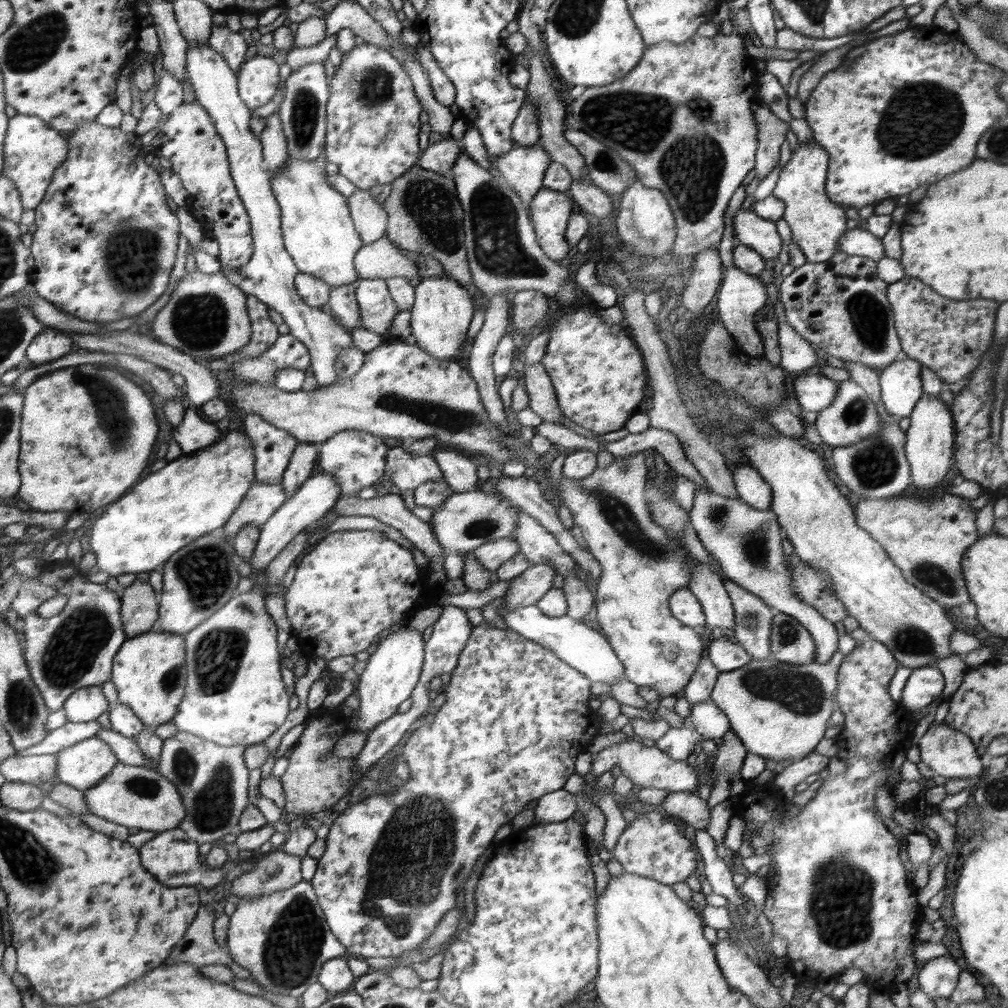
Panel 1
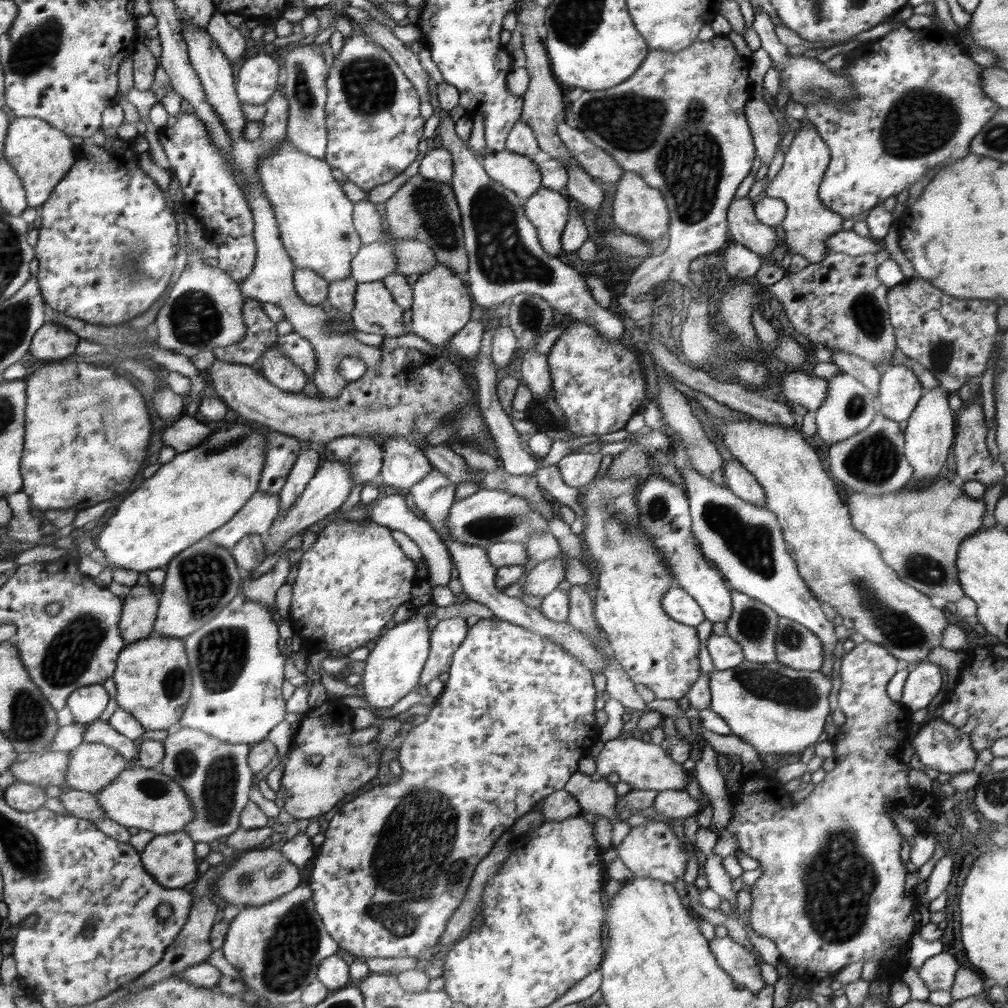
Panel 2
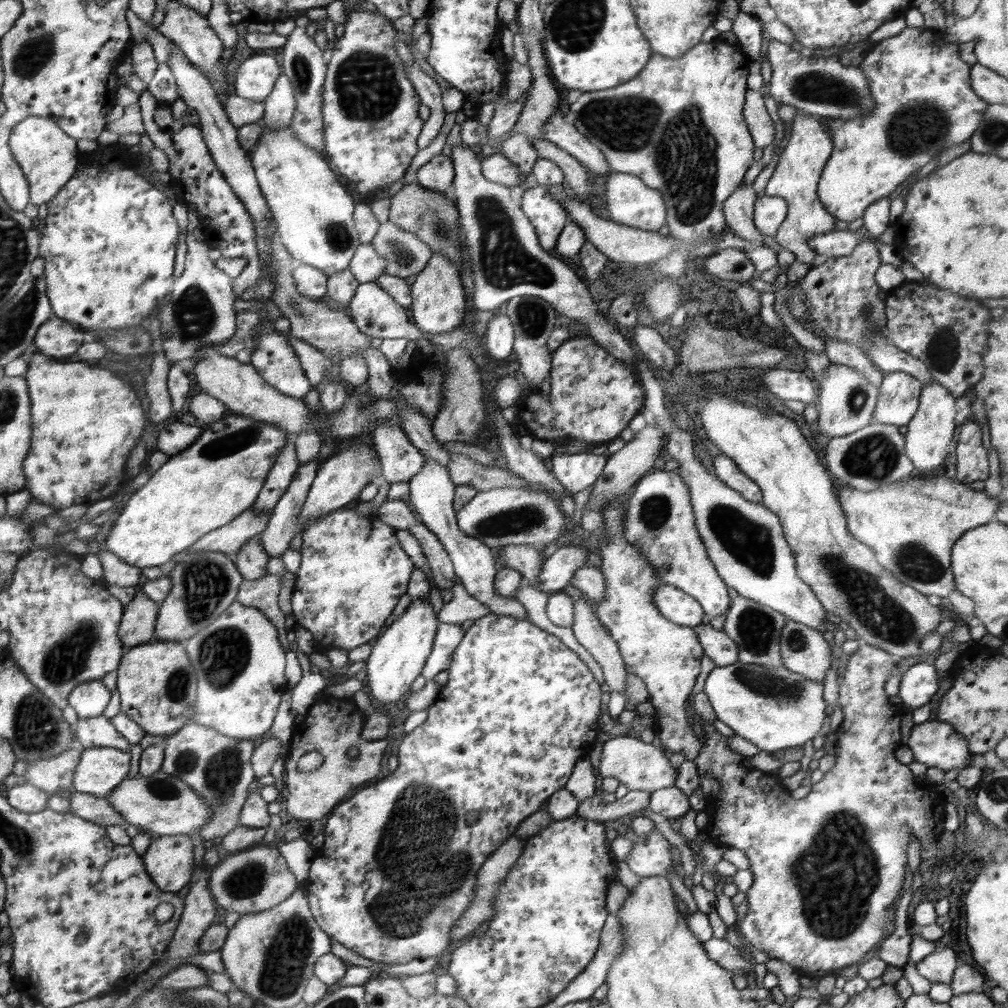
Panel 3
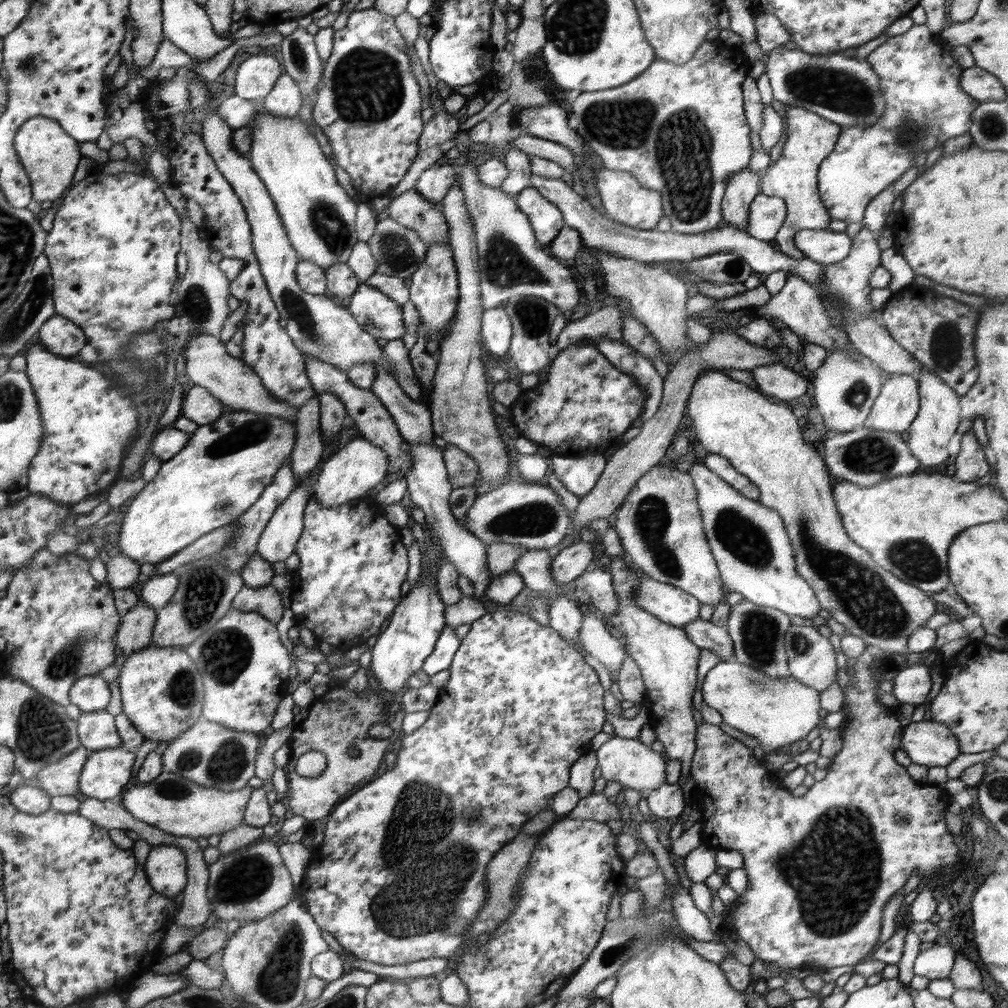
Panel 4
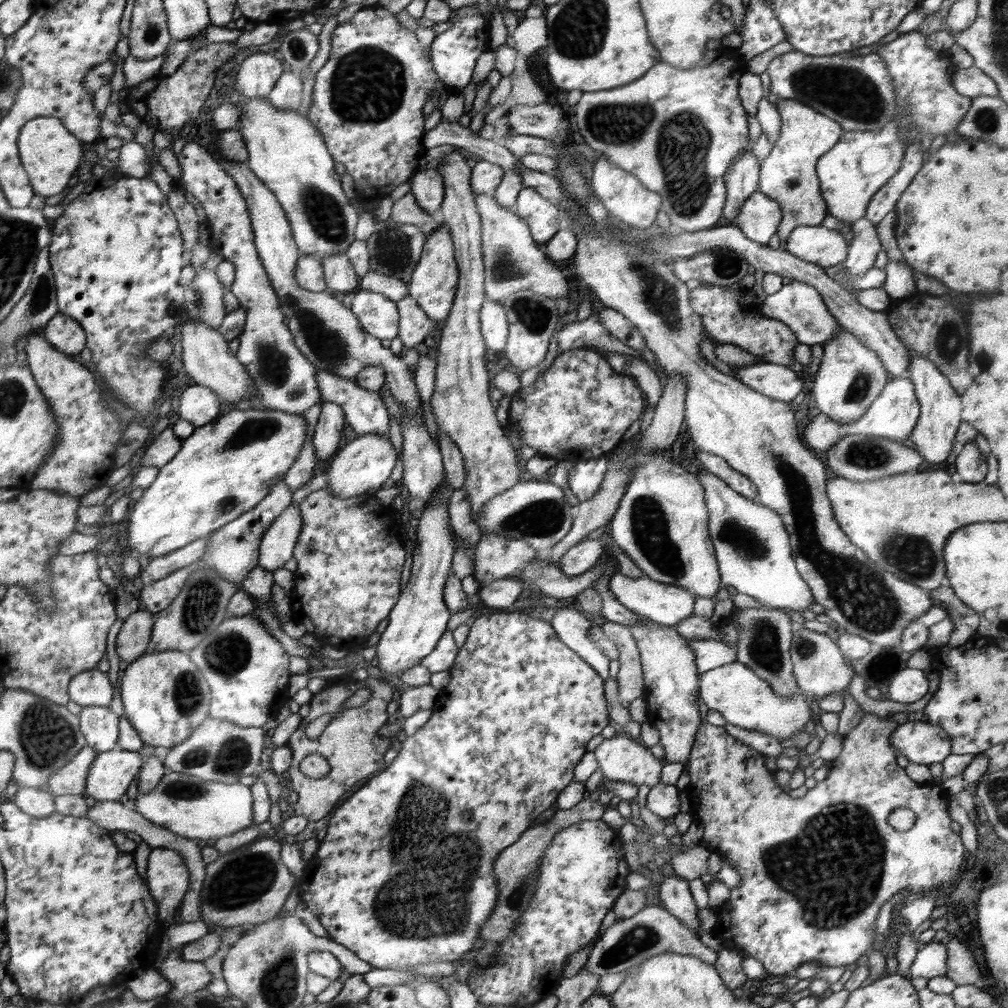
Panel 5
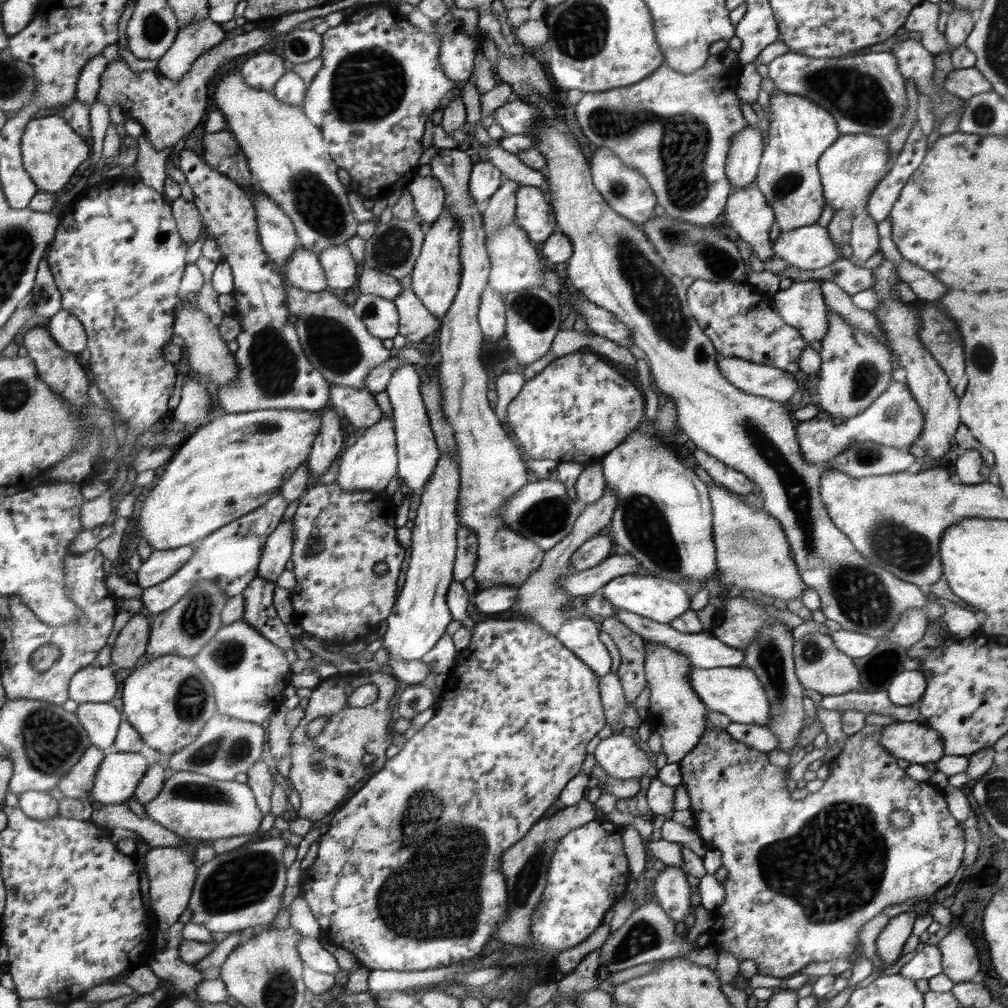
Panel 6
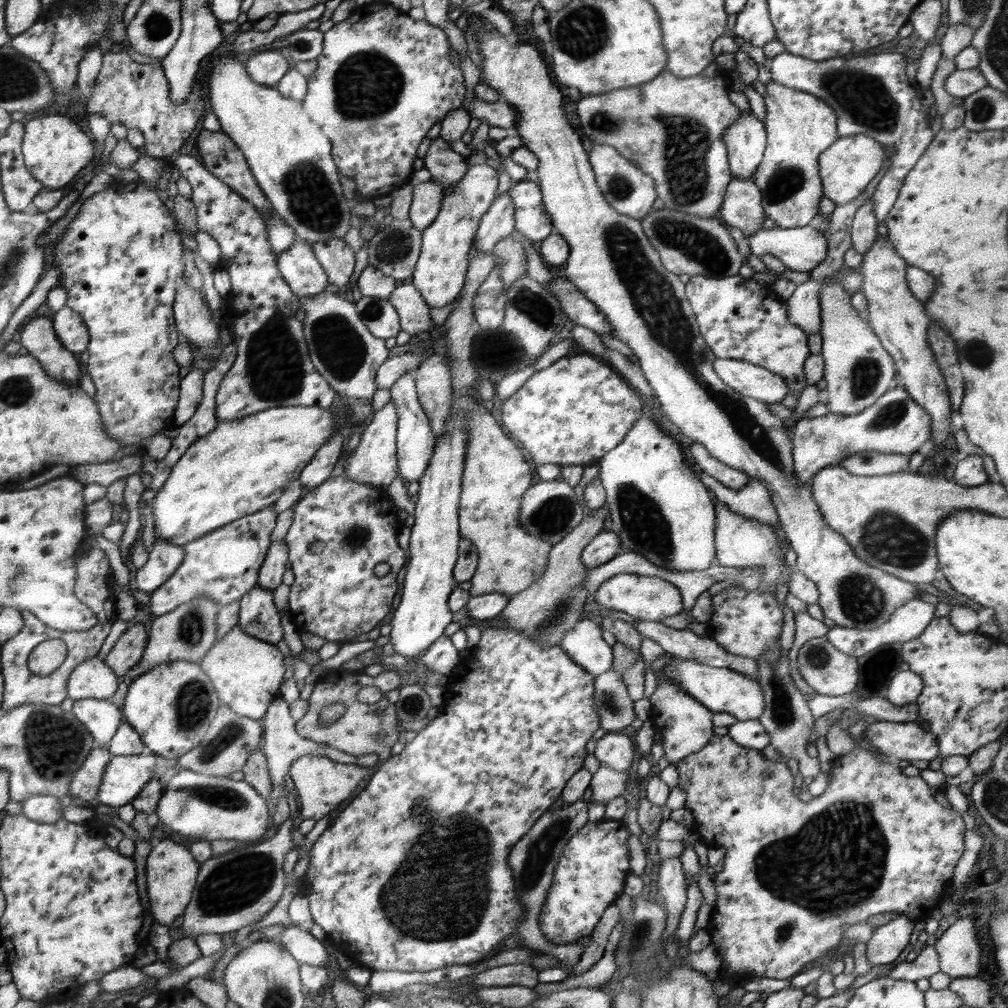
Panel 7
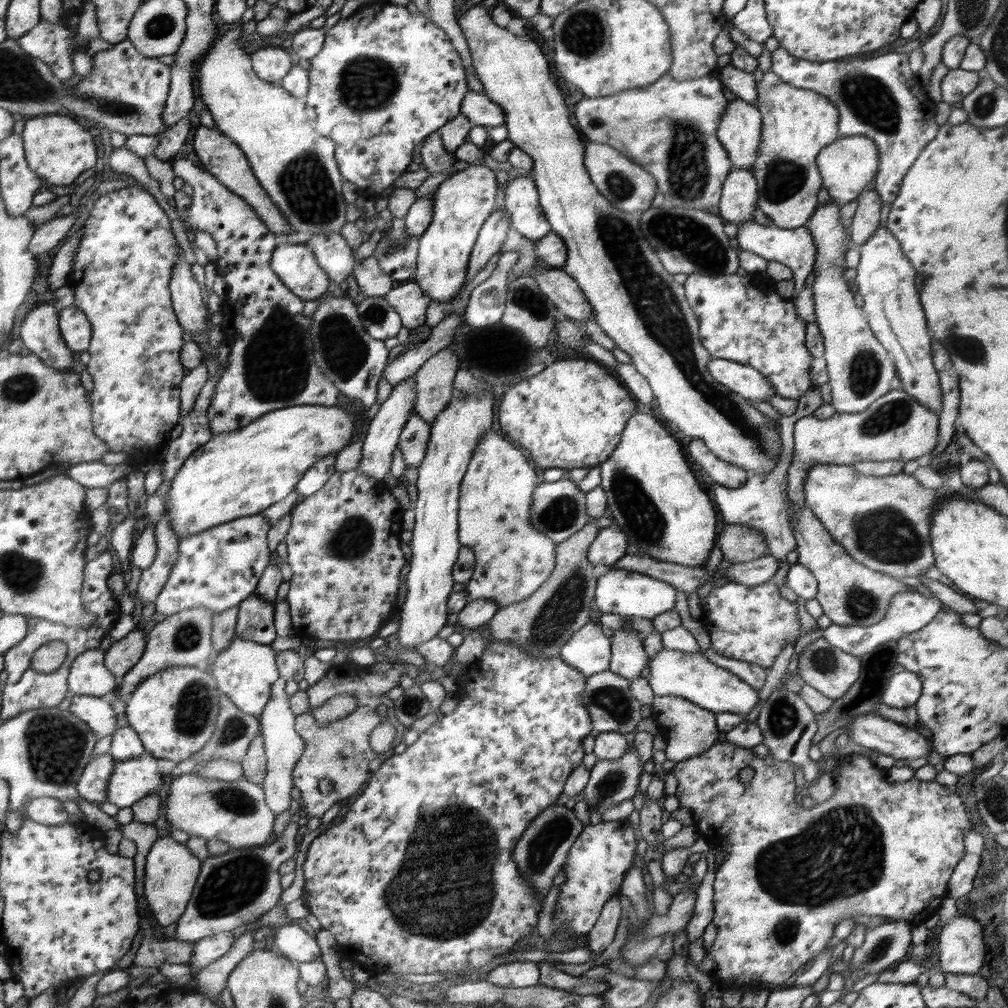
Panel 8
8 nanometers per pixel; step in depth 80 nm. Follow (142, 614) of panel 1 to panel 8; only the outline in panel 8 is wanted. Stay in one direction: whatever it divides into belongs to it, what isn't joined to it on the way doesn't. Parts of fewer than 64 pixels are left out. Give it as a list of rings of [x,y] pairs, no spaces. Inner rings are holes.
[[[134,629],[106,649],[105,665],[114,676],[123,677],[138,661],[145,651],[146,636]]]

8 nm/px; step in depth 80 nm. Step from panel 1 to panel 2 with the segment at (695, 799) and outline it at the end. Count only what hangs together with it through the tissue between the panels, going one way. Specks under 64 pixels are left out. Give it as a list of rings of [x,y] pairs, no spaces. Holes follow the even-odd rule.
[[[685,790],[658,791],[654,800],[654,811],[662,819],[697,817],[703,804],[694,801]]]

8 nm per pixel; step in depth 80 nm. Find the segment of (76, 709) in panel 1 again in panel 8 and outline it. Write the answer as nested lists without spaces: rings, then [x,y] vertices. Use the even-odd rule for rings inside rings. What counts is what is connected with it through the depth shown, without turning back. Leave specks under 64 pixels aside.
[[[99,648],[78,655],[69,668],[69,692],[99,697],[114,692],[116,678],[108,668],[104,668],[104,662],[104,651]]]

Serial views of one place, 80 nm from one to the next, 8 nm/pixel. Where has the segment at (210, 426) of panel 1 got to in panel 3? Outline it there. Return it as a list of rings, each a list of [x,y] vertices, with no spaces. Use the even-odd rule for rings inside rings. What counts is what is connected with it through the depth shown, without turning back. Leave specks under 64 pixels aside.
[[[180,421],[172,423],[160,431],[157,438],[157,450],[169,454],[170,457],[180,455],[200,438],[202,432],[204,429],[199,424],[185,425]]]

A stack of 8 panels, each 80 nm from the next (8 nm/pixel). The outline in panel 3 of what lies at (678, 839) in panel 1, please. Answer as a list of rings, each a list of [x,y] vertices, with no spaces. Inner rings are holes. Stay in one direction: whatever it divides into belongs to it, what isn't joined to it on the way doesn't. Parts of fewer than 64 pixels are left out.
[[[654,829],[648,836],[631,835],[633,840],[632,851],[626,857],[626,864],[634,874],[639,877],[667,876],[668,872],[675,872],[675,864],[670,855],[670,846],[672,844],[662,837],[657,829]]]

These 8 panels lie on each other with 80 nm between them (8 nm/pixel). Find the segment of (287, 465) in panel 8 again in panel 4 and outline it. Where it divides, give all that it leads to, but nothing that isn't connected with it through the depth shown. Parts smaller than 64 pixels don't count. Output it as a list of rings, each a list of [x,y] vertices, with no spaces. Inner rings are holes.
[[[234,410],[231,414],[218,417],[213,423],[199,426],[191,436],[192,438],[190,438],[188,444],[176,456],[161,464],[159,472],[155,474],[152,482],[147,482],[144,489],[132,500],[128,501],[130,506],[128,506],[128,511],[124,516],[118,535],[118,547],[122,554],[133,558],[141,565],[145,562],[154,565],[161,563],[163,560],[168,559],[169,556],[176,555],[178,551],[184,550],[189,544],[197,542],[202,536],[209,535],[210,532],[217,531],[218,528],[226,527],[227,524],[234,523],[236,519],[244,515],[261,498],[263,492],[265,492],[265,487],[270,486],[270,483],[273,482],[275,475],[281,470],[285,461],[291,458],[295,440],[297,439],[297,428],[295,424],[282,417],[267,415],[266,413]]]

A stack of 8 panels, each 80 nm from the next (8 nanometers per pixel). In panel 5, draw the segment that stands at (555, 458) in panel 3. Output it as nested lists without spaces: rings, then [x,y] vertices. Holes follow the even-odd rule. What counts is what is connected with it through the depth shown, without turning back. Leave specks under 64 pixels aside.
[[[600,456],[596,460],[574,461],[574,464],[568,475],[571,494],[576,495],[579,501],[588,500],[598,492],[609,461]]]

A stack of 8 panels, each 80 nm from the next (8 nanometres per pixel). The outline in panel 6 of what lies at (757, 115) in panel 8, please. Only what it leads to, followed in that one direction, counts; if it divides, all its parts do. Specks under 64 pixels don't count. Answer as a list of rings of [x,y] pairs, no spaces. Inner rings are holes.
[[[746,125],[731,136],[725,173],[731,190],[754,185],[763,153],[759,127]]]

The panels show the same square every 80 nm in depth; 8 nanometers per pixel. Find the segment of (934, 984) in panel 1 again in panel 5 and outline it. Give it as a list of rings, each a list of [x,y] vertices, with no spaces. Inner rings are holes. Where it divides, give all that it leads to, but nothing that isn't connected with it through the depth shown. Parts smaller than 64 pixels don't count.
[[[930,941],[919,950],[910,966],[909,978],[934,978],[944,976],[947,971],[946,945]]]

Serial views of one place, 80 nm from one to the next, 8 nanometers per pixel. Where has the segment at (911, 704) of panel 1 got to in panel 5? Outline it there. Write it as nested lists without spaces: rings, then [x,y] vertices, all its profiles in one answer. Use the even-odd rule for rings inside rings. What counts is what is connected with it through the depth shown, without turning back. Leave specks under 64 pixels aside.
[[[905,667],[894,674],[890,680],[888,698],[896,702],[913,703],[928,692],[927,671]]]

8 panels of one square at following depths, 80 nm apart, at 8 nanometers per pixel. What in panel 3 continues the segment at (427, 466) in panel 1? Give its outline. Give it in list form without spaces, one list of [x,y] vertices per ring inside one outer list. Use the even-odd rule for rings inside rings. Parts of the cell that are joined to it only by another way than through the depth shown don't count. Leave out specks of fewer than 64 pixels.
[[[378,423],[373,430],[372,442],[382,460],[382,476],[390,484],[409,482],[420,472],[425,457],[415,447],[400,426],[394,423]]]

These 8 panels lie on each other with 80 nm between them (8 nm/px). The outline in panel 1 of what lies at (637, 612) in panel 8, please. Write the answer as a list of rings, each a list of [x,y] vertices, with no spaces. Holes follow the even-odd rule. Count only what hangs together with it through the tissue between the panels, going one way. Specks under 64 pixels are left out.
[[[678,589],[668,599],[668,606],[672,616],[683,624],[695,629],[704,625],[705,616],[699,600],[690,592],[690,589]]]

